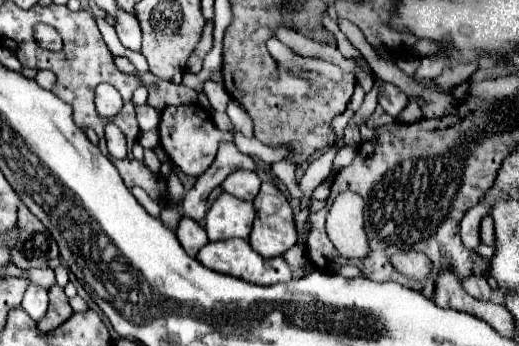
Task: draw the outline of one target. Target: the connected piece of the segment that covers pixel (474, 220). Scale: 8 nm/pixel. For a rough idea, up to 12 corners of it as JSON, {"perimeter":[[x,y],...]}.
{"perimeter":[[486,206],[468,210],[460,222],[462,244],[472,252],[480,246],[480,220]]}

